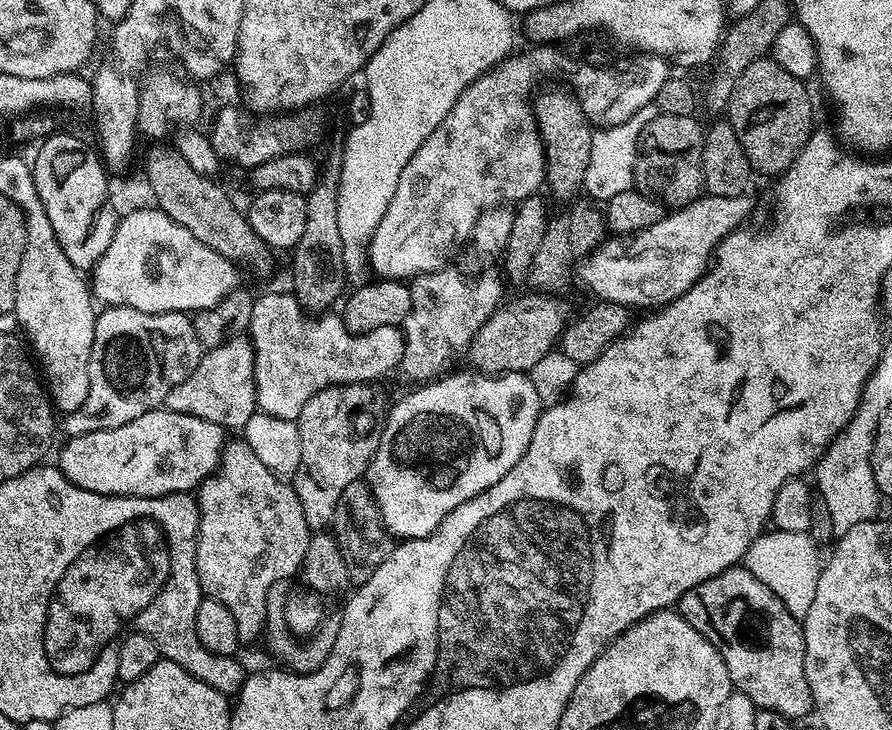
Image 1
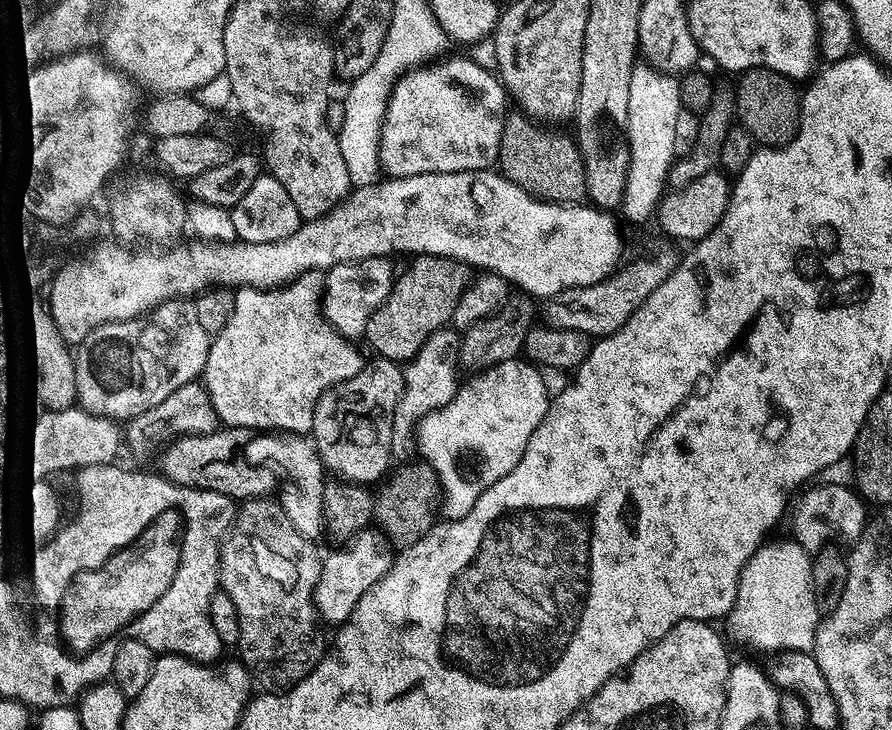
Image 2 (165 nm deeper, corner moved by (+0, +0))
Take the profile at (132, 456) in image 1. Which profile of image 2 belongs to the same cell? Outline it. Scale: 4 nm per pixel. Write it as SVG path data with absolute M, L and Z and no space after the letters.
M229 427L201 436L181 436L163 449L164 457L160 460L163 475L176 484L218 491L237 502L267 497L271 493L268 491L278 483L278 476L271 467L251 465L247 461L245 448L249 439L249 429Z

